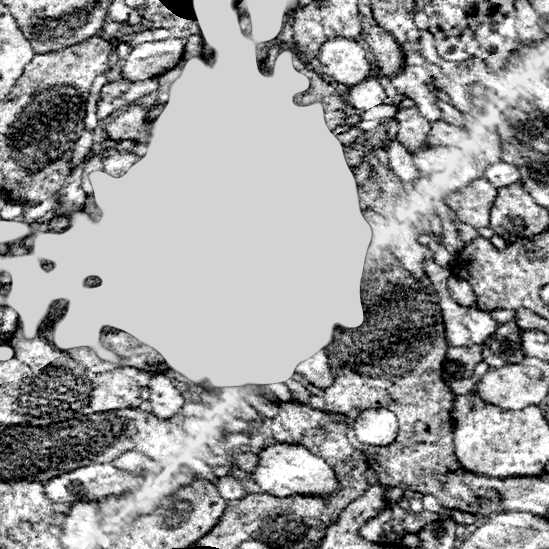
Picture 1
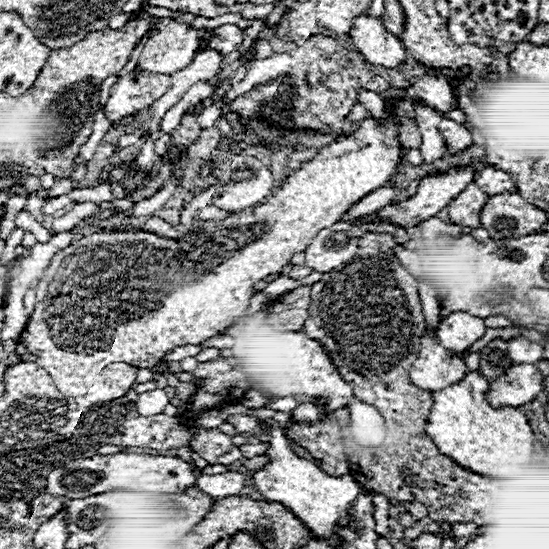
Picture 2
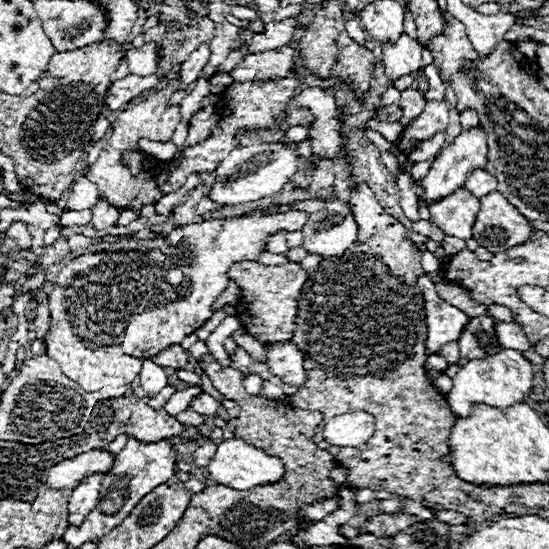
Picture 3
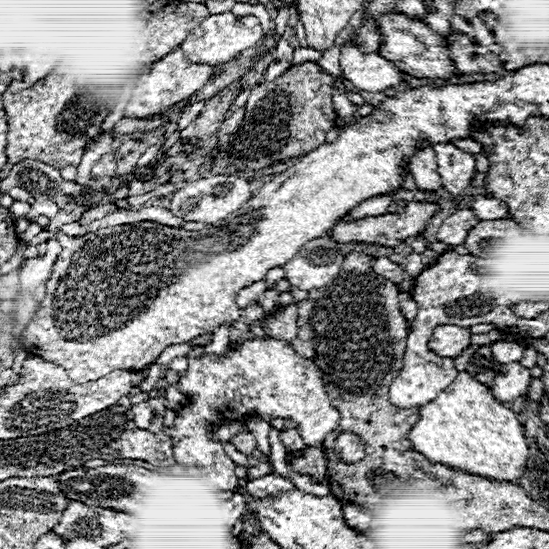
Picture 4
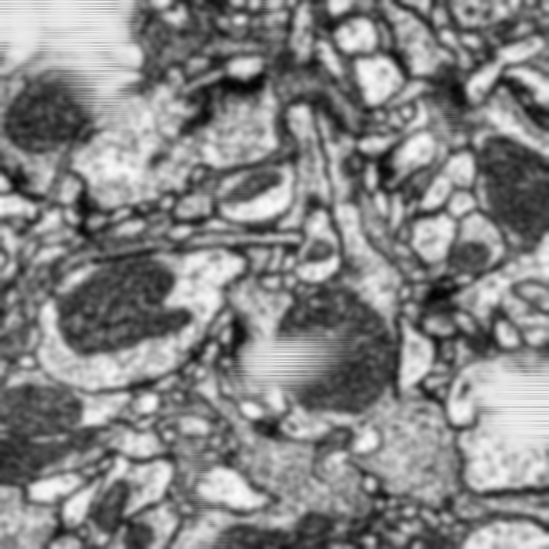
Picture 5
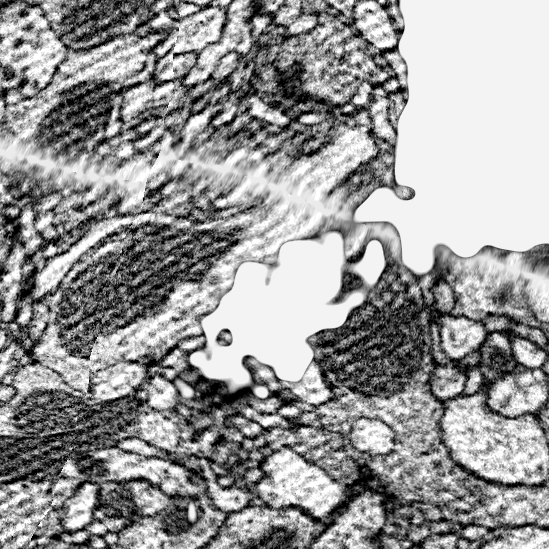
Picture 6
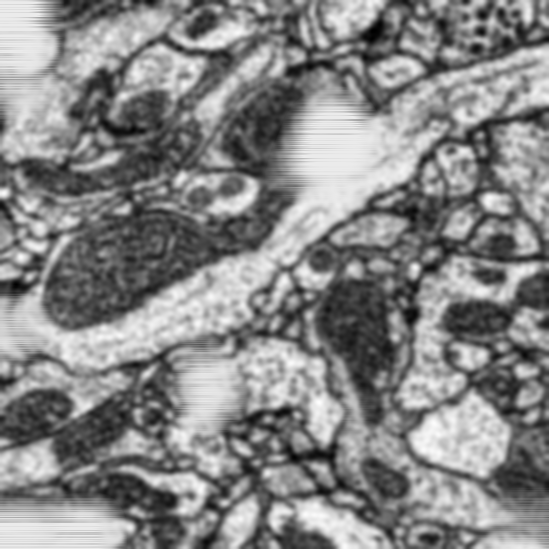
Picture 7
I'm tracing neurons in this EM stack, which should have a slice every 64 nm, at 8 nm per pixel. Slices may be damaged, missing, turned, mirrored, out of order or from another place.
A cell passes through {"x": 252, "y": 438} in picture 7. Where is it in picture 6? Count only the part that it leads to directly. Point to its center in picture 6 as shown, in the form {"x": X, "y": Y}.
{"x": 249, "y": 429}

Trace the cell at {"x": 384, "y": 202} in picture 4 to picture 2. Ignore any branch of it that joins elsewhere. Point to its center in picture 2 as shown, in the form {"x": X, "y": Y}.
{"x": 381, "y": 197}

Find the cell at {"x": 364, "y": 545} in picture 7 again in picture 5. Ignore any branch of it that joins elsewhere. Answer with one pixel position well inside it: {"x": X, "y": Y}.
{"x": 225, "y": 487}

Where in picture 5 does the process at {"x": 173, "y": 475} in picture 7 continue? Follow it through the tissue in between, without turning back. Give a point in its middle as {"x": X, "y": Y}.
{"x": 52, "y": 489}

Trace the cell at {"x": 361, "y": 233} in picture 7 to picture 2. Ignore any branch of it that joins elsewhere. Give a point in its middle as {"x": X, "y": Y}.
{"x": 435, "y": 191}

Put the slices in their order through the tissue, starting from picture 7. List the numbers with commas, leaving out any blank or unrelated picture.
7, 4, 2, 6, 1, 3, 5

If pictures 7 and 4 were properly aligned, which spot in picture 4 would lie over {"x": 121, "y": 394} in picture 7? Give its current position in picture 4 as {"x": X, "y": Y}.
{"x": 121, "y": 396}

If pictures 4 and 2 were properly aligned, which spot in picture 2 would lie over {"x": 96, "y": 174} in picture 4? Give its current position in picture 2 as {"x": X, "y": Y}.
{"x": 84, "y": 179}

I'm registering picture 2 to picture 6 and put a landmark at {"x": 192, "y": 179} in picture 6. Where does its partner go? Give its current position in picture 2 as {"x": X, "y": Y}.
{"x": 171, "y": 203}

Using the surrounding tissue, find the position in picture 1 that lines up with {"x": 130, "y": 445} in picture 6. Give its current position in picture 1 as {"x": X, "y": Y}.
{"x": 125, "y": 459}

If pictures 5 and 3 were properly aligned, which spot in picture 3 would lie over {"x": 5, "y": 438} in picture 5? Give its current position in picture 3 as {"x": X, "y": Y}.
{"x": 13, "y": 444}

